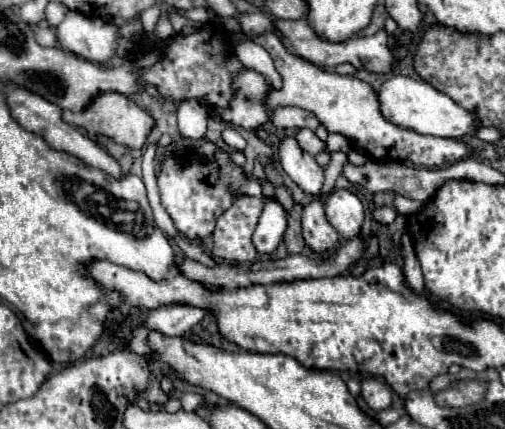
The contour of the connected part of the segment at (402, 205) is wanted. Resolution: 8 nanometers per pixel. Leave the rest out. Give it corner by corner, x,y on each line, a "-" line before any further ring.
397,196
395,198
395,208
401,212
401,214
405,214
405,216
409,216
409,214
417,214
417,210
421,210
421,202
413,202
411,198
403,198
403,196

